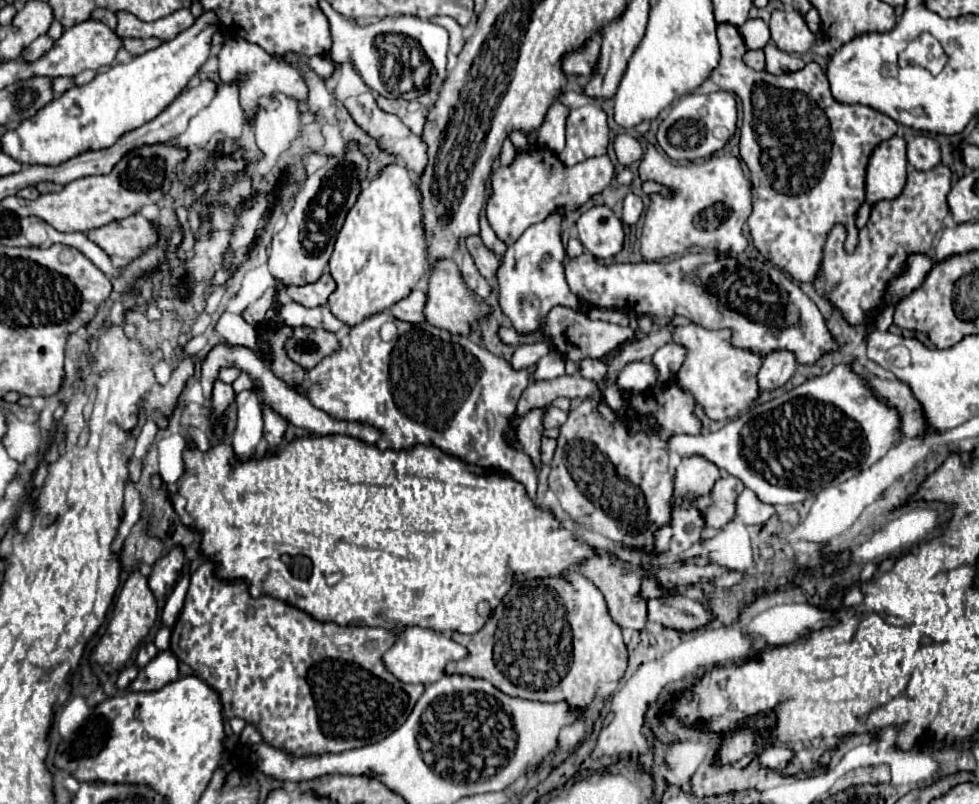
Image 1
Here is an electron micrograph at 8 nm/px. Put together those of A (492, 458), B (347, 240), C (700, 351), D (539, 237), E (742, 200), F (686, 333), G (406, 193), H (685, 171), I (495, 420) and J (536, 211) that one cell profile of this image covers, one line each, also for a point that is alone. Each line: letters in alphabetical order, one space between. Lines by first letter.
A I
B G
C F
D
E H
J

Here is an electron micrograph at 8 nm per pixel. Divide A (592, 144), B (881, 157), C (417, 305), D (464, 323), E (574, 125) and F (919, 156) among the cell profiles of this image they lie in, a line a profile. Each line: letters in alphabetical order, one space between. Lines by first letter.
A E
B
C
D
F

